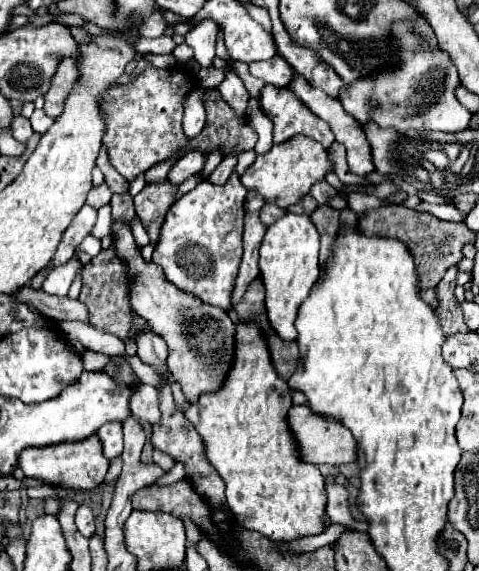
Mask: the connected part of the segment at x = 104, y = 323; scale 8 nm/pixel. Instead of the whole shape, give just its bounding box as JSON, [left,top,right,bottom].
[80,248,146,340]

